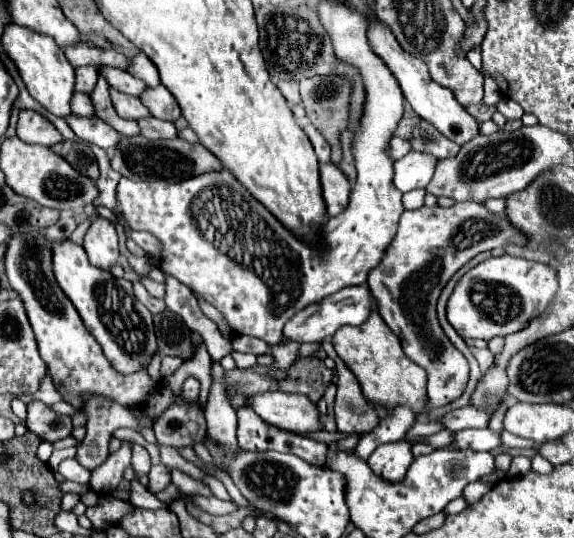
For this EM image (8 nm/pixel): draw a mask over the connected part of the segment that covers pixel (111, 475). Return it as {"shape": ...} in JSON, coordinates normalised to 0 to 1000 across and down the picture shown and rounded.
{"shape":[[[221,820],[211,823],[211,835],[197,846],[190,846],[190,853],[179,861],[179,868],[169,868],[169,875],[162,875],[159,883],[159,905],[172,916],[172,913],[193,913],[200,909],[218,883],[218,872],[225,868],[228,857],[228,827]]]}

